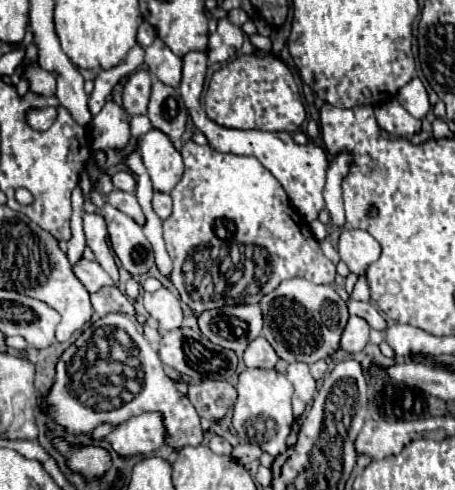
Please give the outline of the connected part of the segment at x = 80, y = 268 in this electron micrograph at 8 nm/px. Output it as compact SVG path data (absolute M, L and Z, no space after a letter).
M82 259L74 267L74 275L80 279L80 283L86 287L88 293L96 293L102 287L114 287L116 285L112 281L112 277L96 261L88 261L88 259Z

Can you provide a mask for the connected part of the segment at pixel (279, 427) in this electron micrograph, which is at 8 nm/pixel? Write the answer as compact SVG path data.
M246 369L240 373L238 379L238 401L234 405L234 429L238 431L238 437L246 443L256 443L262 447L262 451L270 455L280 455L286 449L286 437L290 433L290 427L294 423L292 415L292 383L274 369Z

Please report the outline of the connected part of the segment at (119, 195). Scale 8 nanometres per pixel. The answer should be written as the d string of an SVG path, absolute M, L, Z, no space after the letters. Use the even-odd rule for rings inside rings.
M114 189L110 195L108 195L108 203L114 205L116 209L120 209L122 213L126 213L128 217L132 217L138 225L144 225L146 223L146 217L138 205L138 199L134 193L126 193L126 191L118 191Z

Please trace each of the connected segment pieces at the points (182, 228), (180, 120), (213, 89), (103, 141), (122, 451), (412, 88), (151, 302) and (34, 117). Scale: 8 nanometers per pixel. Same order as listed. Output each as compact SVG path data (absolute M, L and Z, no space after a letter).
M186 141L182 147L182 159L184 159L184 175L180 179L180 183L172 189L172 199L174 199L174 211L172 215L164 221L164 241L166 241L166 249L168 255L174 263L174 271L172 271L172 283L178 289L180 297L190 305L198 305L202 309L214 309L214 307L224 307L224 305L240 305L240 303L260 303L260 299L270 293L272 289L276 289L284 279L292 279L292 277L304 277L312 283L334 283L336 277L336 265L322 253L316 237L310 233L308 225L304 223L304 217L300 217L300 213L296 213L296 209L292 207L292 203L288 201L286 191L282 189L282 185L272 177L272 173L268 169L264 169L260 165L260 161L256 157L244 157L244 155L228 155L228 153L216 153L212 151L208 145L196 145L194 141Z
M152 79L152 97L148 105L148 119L152 127L172 137L182 137L188 119L188 109L180 97L180 91Z
M240 55L234 61L230 61L228 67L218 69L208 85L206 97L204 97L204 109L212 121L216 121L222 127L232 129L262 129L262 131L288 131L296 133L306 117L304 105L300 101L298 85L290 73L290 69L276 59L274 55Z
M106 101L102 111L92 119L90 127L92 149L106 151L106 149L124 149L130 135L130 117L122 113L122 107L114 101Z
M142 413L118 425L106 435L106 441L120 457L148 455L166 443L166 431L160 413Z
M414 77L408 85L404 85L400 89L396 99L416 119L424 119L426 113L430 111L430 101L428 101L426 87L422 85L422 81L418 77Z
M166 287L154 293L144 293L144 307L158 321L162 331L172 331L182 325L180 299Z
M44 107L44 109L30 109L26 113L26 123L36 131L46 131L56 121L56 109Z

